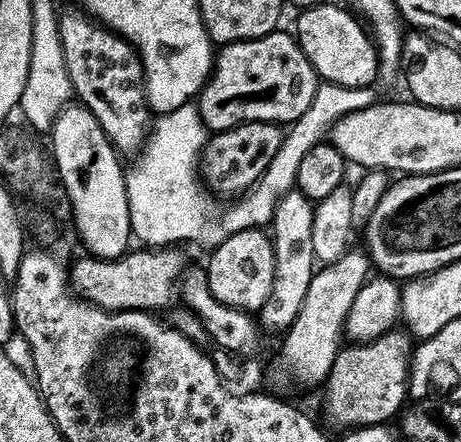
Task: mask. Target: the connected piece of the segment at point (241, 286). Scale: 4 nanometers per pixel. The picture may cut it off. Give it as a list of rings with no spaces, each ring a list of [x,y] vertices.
[[[262,227],[243,229],[225,238],[216,248],[210,249],[211,256],[205,261],[207,285],[219,304],[230,308],[241,308],[245,312],[258,313],[269,290],[273,290],[275,273],[275,251],[270,235]]]

